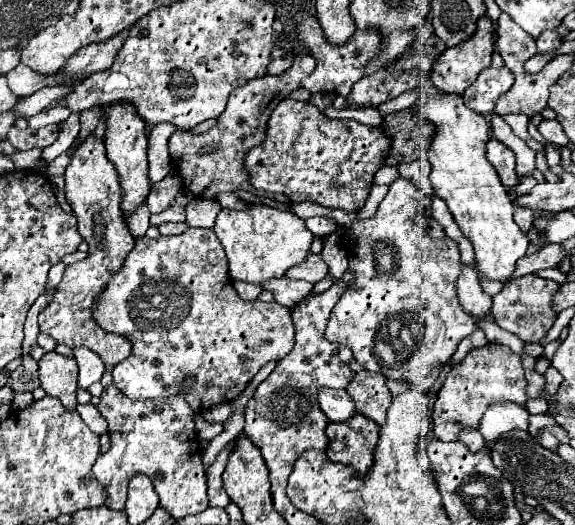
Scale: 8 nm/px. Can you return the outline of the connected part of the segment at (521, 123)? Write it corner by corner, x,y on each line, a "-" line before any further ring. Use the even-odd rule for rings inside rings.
510,113
510,115
504,115
504,121
512,127
512,131
514,131
514,135
518,135
518,137
522,137
522,139
526,139
528,137
528,131
526,131
526,125
528,125
528,117
526,115
518,115
518,113

